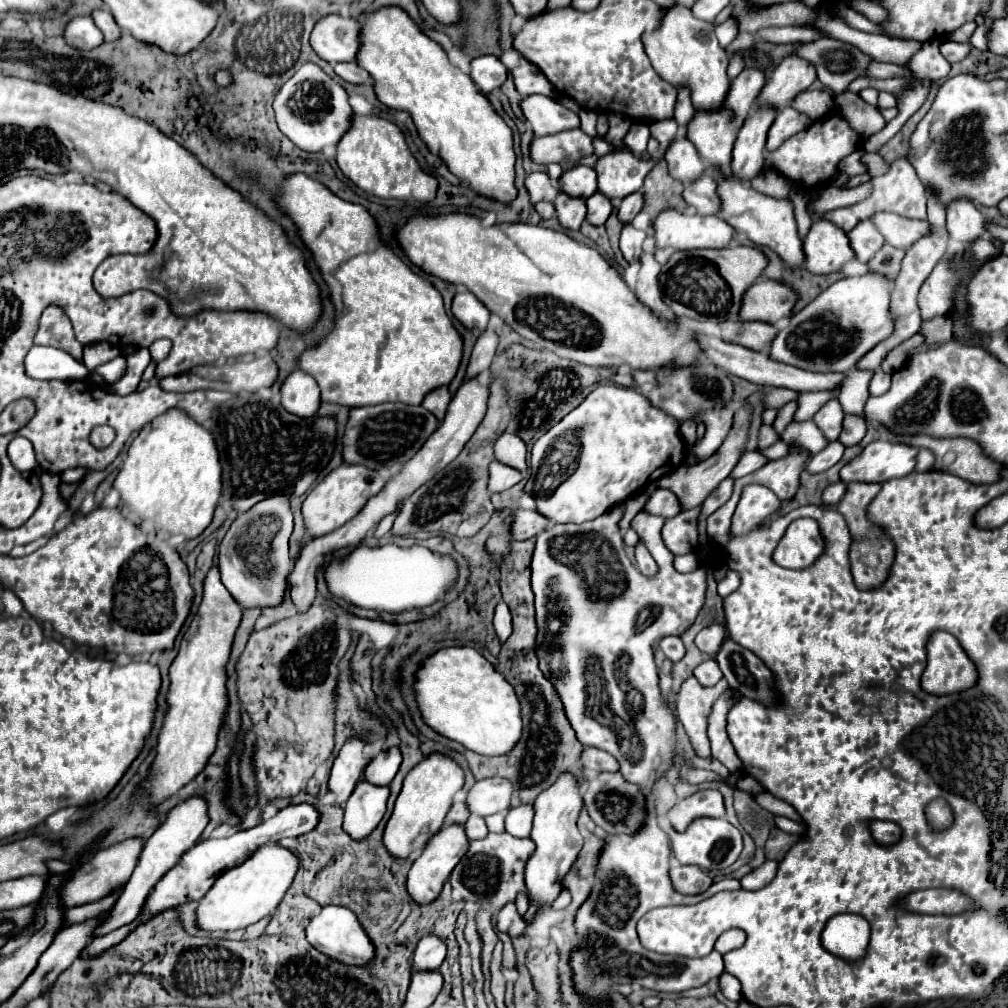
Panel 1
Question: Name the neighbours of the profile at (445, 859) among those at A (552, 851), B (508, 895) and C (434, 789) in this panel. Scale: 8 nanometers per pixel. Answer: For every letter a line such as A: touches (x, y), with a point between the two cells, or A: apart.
A: apart
B: touches (462, 856)
C: touches (427, 842)

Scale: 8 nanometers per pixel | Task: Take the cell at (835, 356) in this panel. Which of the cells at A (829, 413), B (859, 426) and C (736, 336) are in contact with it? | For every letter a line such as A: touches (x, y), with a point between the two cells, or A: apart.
A: apart
B: apart
C: touches (774, 338)

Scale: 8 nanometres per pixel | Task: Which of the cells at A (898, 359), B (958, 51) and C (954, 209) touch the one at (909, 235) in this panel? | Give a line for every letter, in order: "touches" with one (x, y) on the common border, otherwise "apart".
A: apart
B: apart
C: apart

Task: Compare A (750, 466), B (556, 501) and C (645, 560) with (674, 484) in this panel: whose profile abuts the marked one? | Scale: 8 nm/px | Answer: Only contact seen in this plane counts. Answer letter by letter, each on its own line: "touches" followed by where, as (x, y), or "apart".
A: touches (736, 462)
B: touches (668, 472)
C: apart

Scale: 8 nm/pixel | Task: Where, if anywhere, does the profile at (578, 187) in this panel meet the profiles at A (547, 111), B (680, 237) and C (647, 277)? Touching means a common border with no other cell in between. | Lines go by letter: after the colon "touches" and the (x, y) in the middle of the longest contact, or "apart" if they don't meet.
A: apart
B: apart
C: apart

